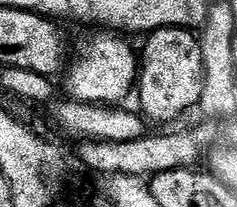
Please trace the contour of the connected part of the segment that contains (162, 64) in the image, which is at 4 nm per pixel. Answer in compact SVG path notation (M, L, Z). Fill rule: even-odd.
M160 28L147 34L145 41L138 61L139 112L149 122L176 121L187 109L195 110L202 99L205 71L201 38L191 29Z

